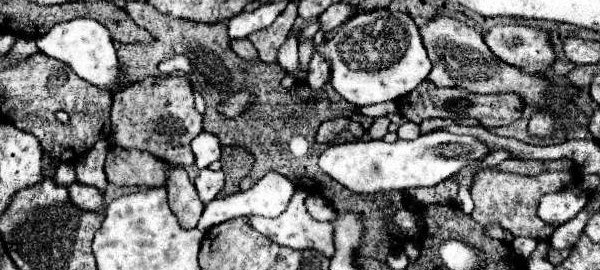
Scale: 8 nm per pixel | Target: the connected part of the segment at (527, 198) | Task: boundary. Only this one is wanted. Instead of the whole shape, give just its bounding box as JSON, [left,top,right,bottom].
[471,168,567,240]

